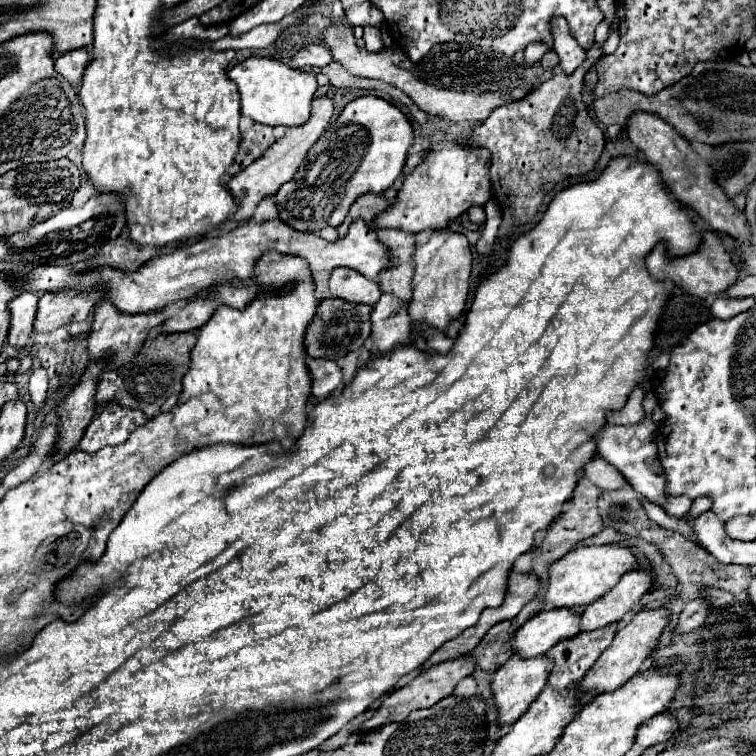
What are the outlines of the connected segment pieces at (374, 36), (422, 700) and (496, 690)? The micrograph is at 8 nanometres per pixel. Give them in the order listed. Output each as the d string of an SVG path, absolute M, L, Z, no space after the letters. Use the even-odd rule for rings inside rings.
M363 26L363 30L365 30L365 36L363 36L365 48L367 48L369 52L381 50L381 48L383 48L383 44L381 44L381 30L375 28L375 26Z
M461 656L461 658L455 658L455 660L447 660L447 662L441 662L441 664L435 664L431 666L429 670L421 672L409 686L401 688L401 690L395 690L391 692L389 696L385 696L383 700L383 706L379 708L379 712L375 712L375 716L367 722L363 722L363 730L375 730L377 726L385 726L389 722L397 722L397 720L405 720L413 710L417 708L431 708L433 704L437 704L439 700L443 700L445 696L451 696L455 686L471 676L475 670L475 658L471 656Z
M513 654L495 674L493 674L493 700L499 708L499 726L507 726L517 722L525 710L529 710L531 702L535 702L537 694L547 684L547 676L553 670L553 660L547 656L535 656L535 658L521 658L519 654Z

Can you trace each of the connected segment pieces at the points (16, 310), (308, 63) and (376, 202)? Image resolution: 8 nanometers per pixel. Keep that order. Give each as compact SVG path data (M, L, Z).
M21 292L19 298L13 298L13 302L9 302L9 310L11 310L11 328L7 336L9 346L17 350L29 346L33 334L33 322L37 314L37 302L39 298L31 292Z
M307 44L305 48L301 48L293 58L291 58L291 66L293 68L323 68L331 64L331 54L325 46L321 44Z
M363 194L361 198L357 198L357 202L353 204L353 210L349 210L349 218L345 218L345 222L337 228L339 238L347 234L347 228L357 220L365 220L367 224L371 225L375 216L385 212L385 208L389 208L393 202L385 200L383 196L375 196L375 194Z

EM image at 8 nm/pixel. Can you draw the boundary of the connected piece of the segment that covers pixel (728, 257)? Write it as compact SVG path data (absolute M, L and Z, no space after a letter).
M703 232L701 248L695 254L689 254L683 258L673 258L673 260L667 258L663 244L657 244L657 248L647 256L647 270L653 278L673 280L681 288L685 288L689 294L699 298L707 298L709 294L723 294L737 282L737 276L739 276L739 266L733 260L733 252L723 246L721 238L715 232L713 234Z

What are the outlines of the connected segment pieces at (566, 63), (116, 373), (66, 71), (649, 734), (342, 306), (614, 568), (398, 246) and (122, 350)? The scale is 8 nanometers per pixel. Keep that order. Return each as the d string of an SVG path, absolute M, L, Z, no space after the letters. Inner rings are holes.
M555 16L551 20L551 34L553 34L553 50L559 54L559 64L565 72L573 72L585 60L585 50L573 40L569 32L569 24L563 16Z
M181 332L181 334L167 334L167 336L159 336L159 340L155 340L155 350L151 354L147 342L143 346L143 350L135 356L135 366L119 366L117 370L105 370L101 375L101 382L97 388L97 402L107 402L107 400L115 400L121 406L129 406L129 408L139 408L143 410L149 418L153 418L155 414L159 414L163 402L173 396L173 394L181 394L183 386L181 380L189 370L189 354L195 346L195 336L193 332Z
M85 48L69 50L65 54L59 54L55 60L55 70L69 82L75 82L83 76L85 66L89 64L89 52Z
M669 712L657 714L653 716L649 722L645 722L639 732L637 732L637 744L641 744L643 748L649 748L653 744L659 742L667 742L669 738L673 738L673 734L679 730L679 720L675 716L671 716Z
M325 298L319 302L317 314L307 326L303 346L309 354L309 358L327 358L327 360L339 360L341 356L347 356L349 352L359 350L369 334L363 334L363 324L369 322L371 318L371 308L363 304L351 304L339 298Z
M607 544L607 546L581 546L567 552L559 562L555 562L549 570L549 592L545 594L545 602L549 606L569 606L571 610L579 610L585 604L591 604L605 596L625 572L637 566L635 554L627 546Z
M374 229L378 239L391 252L391 262L387 270L379 274L381 290L409 300L413 296L413 252L415 252L415 234L401 230Z
M101 300L95 308L95 316L93 316L93 324L89 330L89 356L91 360L99 360L103 358L103 354L107 350L113 352L113 358L109 358L111 366L119 366L125 364L129 360L133 360L133 356L137 354L137 350L143 346L143 342L147 340L149 332L153 328L157 328L159 324L163 324L167 320L167 316L163 314L163 310L157 312L149 312L149 314L125 314L117 308L111 306L109 300Z

